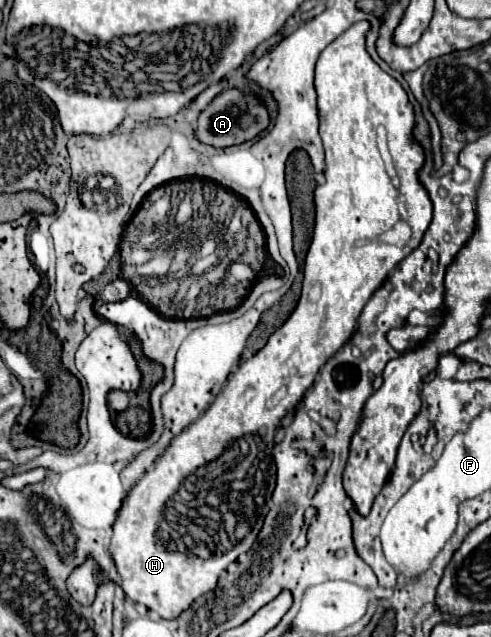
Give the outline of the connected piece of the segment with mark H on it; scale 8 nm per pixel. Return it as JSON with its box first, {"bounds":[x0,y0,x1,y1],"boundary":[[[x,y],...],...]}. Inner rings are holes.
{"bounds":[109,22,433,620],"boundary":[[[357,22],[357,24],[353,24],[345,34],[341,34],[335,42],[331,42],[331,44],[321,52],[321,56],[319,56],[319,60],[317,60],[317,68],[315,68],[315,88],[317,88],[317,102],[319,102],[319,112],[321,112],[321,138],[323,138],[325,164],[327,164],[327,168],[325,168],[325,184],[323,184],[323,186],[317,186],[317,190],[315,190],[315,210],[317,210],[317,216],[315,216],[315,232],[313,232],[311,248],[309,248],[307,258],[305,258],[303,292],[301,292],[301,300],[299,300],[295,312],[287,318],[287,322],[285,322],[281,328],[277,328],[277,330],[269,336],[269,340],[267,340],[267,344],[265,344],[263,350],[259,350],[253,358],[249,358],[247,362],[241,364],[241,368],[233,374],[233,380],[229,380],[229,382],[225,384],[225,388],[215,396],[215,400],[209,404],[209,408],[207,408],[195,422],[191,422],[183,432],[179,432],[177,436],[173,436],[173,440],[169,442],[169,446],[155,458],[153,468],[147,470],[147,472],[131,486],[131,490],[129,490],[129,494],[127,494],[127,500],[125,500],[125,506],[121,508],[119,518],[117,518],[117,522],[113,524],[113,536],[111,536],[111,546],[109,546],[109,550],[111,550],[111,556],[113,556],[113,560],[115,560],[117,572],[119,572],[119,576],[121,576],[121,588],[123,588],[123,592],[127,594],[127,598],[131,598],[133,602],[139,602],[139,604],[147,606],[147,608],[149,608],[151,612],[155,612],[159,618],[167,618],[167,620],[169,620],[169,618],[177,618],[183,610],[187,610],[187,608],[193,604],[195,598],[199,598],[201,594],[207,594],[209,590],[215,588],[215,584],[217,584],[221,572],[227,568],[227,564],[235,562],[241,554],[245,554],[245,552],[251,548],[253,540],[257,538],[257,534],[259,534],[259,530],[261,530],[261,524],[263,524],[263,520],[265,520],[265,516],[267,516],[267,510],[269,510],[267,502],[271,500],[271,492],[273,492],[273,488],[275,488],[275,476],[277,476],[277,474],[275,474],[275,464],[273,464],[273,446],[275,446],[273,436],[275,436],[275,432],[279,430],[281,420],[285,418],[285,414],[287,414],[289,410],[295,410],[295,408],[301,404],[303,396],[305,396],[305,394],[309,392],[309,388],[313,386],[319,368],[321,368],[321,366],[323,366],[323,364],[325,364],[325,362],[327,362],[327,360],[329,360],[329,358],[331,358],[331,356],[333,356],[349,338],[351,338],[351,334],[353,334],[353,330],[355,330],[355,322],[357,322],[361,310],[365,308],[365,304],[369,302],[369,298],[373,296],[373,292],[385,282],[387,274],[389,274],[389,272],[391,272],[391,270],[393,270],[393,268],[395,268],[395,266],[397,266],[413,248],[417,248],[417,246],[421,244],[423,234],[425,234],[425,230],[429,228],[433,206],[431,206],[431,200],[429,200],[425,188],[423,188],[421,182],[417,180],[417,172],[419,172],[419,168],[423,166],[425,156],[423,156],[423,148],[411,138],[411,130],[413,130],[413,108],[411,108],[409,98],[407,98],[407,92],[401,88],[401,84],[399,84],[395,78],[391,78],[387,72],[383,72],[383,70],[371,60],[371,56],[367,54],[367,50],[365,50],[365,32],[367,32],[367,30],[369,30],[369,22]],[[381,128],[385,130],[387,148],[389,148],[389,154],[391,154],[391,160],[393,160],[393,166],[395,166],[395,174],[397,174],[397,178],[399,178],[399,188],[395,188],[395,186],[391,184],[391,178],[389,178],[387,168],[385,168],[383,158],[381,158],[381,150],[379,150],[379,130],[381,130]],[[399,218],[403,218],[403,220],[411,226],[411,240],[409,240],[409,244],[403,246],[403,248],[395,248],[395,246],[391,246],[391,244],[385,244],[385,242],[381,242],[381,238],[379,238],[381,234],[385,234],[387,230],[391,230],[391,228],[397,224]],[[233,446],[239,446],[239,448],[243,448],[243,450],[247,450],[247,452],[245,452],[245,456],[243,456],[243,474],[241,474],[241,472],[235,472],[235,478],[237,478],[237,480],[233,480],[233,490],[229,490],[229,492],[225,494],[225,500],[223,500],[227,506],[223,506],[221,518],[215,522],[215,524],[219,526],[219,534],[213,534],[213,526],[207,522],[207,518],[199,516],[199,512],[195,512],[195,514],[197,514],[195,520],[181,520],[181,522],[177,522],[175,516],[171,516],[171,514],[167,512],[167,502],[173,500],[173,496],[181,490],[183,482],[185,482],[199,466],[207,466],[209,462],[215,462],[227,448],[233,448]],[[231,504],[243,504],[243,508],[239,508],[241,516],[235,514],[235,510],[233,510]]]}

